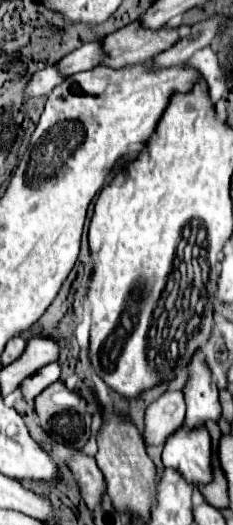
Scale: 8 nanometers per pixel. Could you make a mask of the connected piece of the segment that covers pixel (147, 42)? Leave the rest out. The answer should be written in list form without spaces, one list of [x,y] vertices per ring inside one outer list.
[[[137,19],[127,27],[105,37],[103,49],[107,51],[109,67],[123,67],[123,63],[139,63],[157,57],[179,41],[177,25],[163,25],[159,29],[147,29]]]

